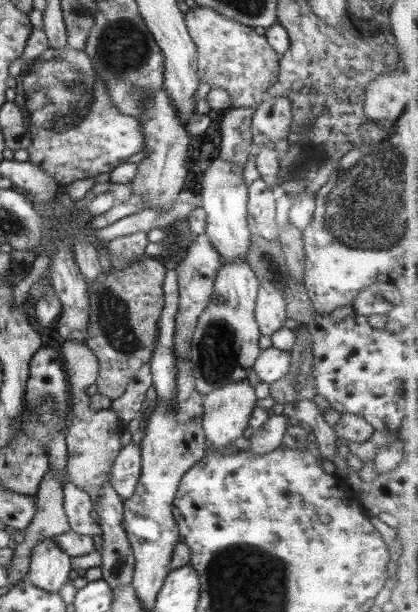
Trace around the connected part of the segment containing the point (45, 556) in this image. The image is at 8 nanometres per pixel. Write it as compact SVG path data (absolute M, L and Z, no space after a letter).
M51 537L42 538L33 548L30 556L27 579L45 592L55 592L68 581L70 556L56 547Z

